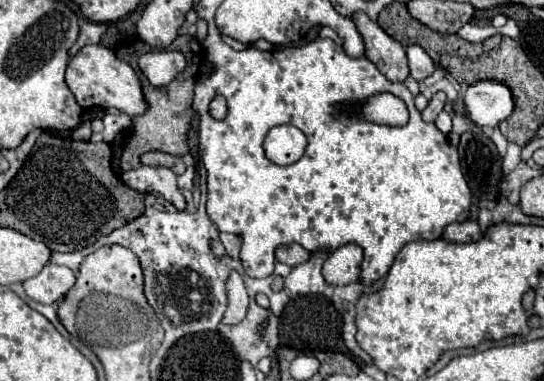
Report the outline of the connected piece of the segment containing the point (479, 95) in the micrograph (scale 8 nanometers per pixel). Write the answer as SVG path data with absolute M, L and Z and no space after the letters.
M485 79L469 85L463 93L469 119L477 127L497 127L509 119L515 109L515 97L511 89L495 79Z

